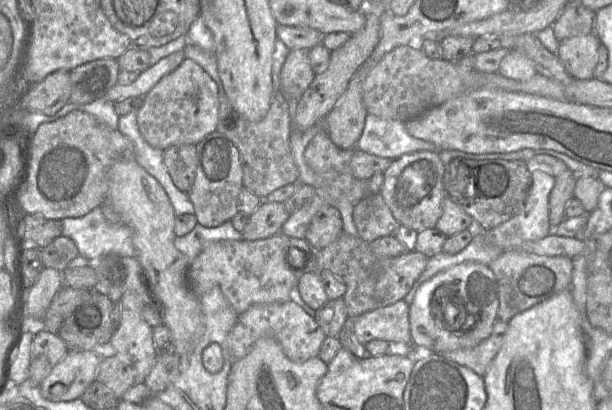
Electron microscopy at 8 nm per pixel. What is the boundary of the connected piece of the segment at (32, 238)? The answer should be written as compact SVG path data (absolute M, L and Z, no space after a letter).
M25 214L17 225L16 235L24 242L25 247L29 245L42 249L62 235L62 223L61 220Z

